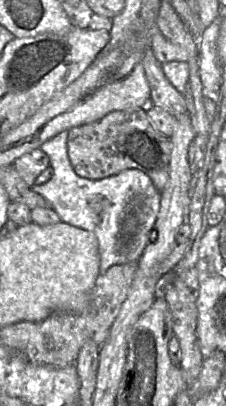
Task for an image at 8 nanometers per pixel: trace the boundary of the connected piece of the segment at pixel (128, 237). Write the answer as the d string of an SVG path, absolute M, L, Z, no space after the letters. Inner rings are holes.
M63 131L40 146L54 170L52 178L31 190L42 196L58 214L60 221L92 232L98 241L99 273L111 266L138 263L144 251L157 240L154 229L160 206L160 192L151 179L140 170L126 169L100 180L79 177L67 154L68 131Z

